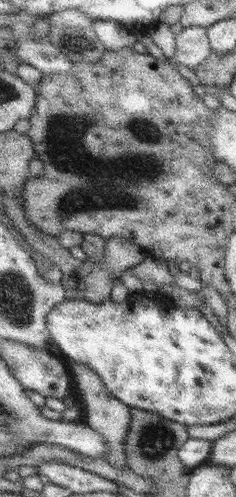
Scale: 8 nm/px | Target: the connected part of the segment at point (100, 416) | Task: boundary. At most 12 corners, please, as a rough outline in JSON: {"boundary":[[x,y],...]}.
{"boundary":[[95,368],[71,369],[88,424],[106,436],[108,460],[130,470],[132,406],[111,393]]}

